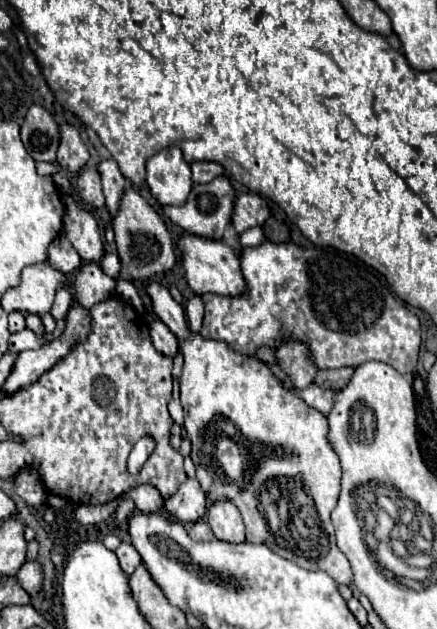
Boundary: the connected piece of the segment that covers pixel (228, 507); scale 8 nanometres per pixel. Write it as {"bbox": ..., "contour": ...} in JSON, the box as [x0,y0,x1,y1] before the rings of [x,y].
{"bbox":[208,500,244,542],"contour":[[[216,500],[208,508],[208,524],[218,540],[244,542],[244,522],[234,502]]]}

